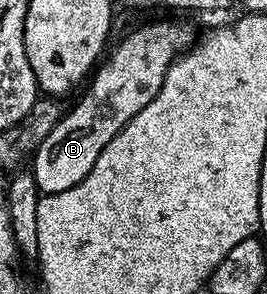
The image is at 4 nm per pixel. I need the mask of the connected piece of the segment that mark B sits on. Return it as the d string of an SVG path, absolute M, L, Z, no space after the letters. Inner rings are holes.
M151 22L148 26L139 26L132 34L125 35L120 40L119 47L112 52L111 59L107 63L104 61L94 71L90 79L91 91L72 110L70 107L64 113L63 119L56 124L53 132L49 132L49 136L45 136L45 140L36 148L33 155L33 173L40 191L43 194L56 194L76 186L87 175L89 168L97 164L97 156L101 156L105 144L109 144L109 140L113 140L113 136L117 136L121 128L125 128L125 124L129 124L129 120L133 120L133 116L137 116L137 112L141 112L141 108L145 108L145 104L149 104L149 100L157 96L177 55L196 45L196 42L197 33L195 34L193 27L178 26L175 22Z

